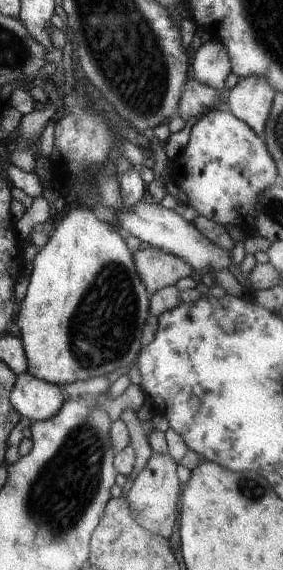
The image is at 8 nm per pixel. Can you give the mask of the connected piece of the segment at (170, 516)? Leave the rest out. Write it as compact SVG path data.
M153 453L149 463L145 465L145 469L137 475L137 478L129 482L125 490L127 503L131 508L133 519L149 533L169 539L172 535L173 527L177 519L180 504L179 498L182 493L179 477L177 477L176 468L178 463L173 461L168 453L159 455Z

